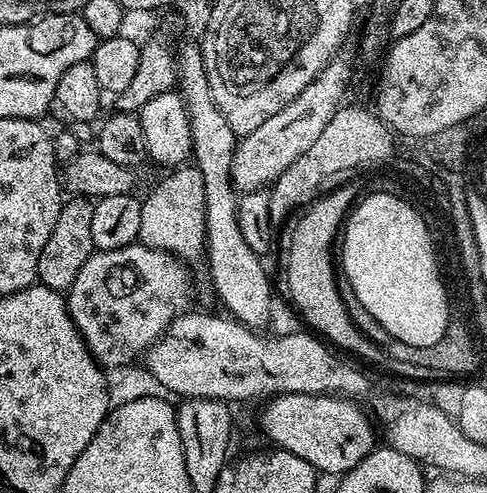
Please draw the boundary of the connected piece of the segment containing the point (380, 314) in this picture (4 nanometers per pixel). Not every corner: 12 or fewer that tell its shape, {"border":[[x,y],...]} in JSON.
{"border":[[404,195],[349,224],[357,296],[408,347],[445,328],[434,237]]}

